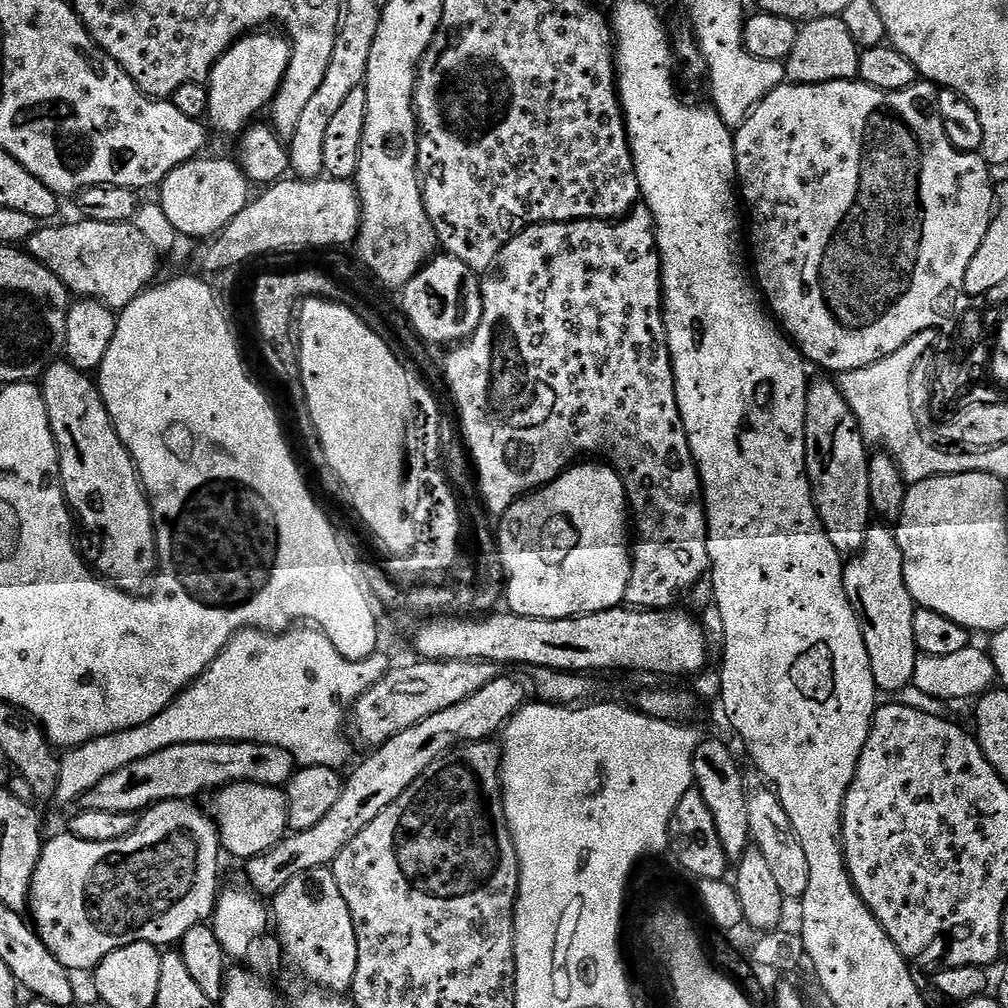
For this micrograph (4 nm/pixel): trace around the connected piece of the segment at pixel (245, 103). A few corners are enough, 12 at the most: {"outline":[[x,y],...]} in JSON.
{"outline":[[240,37],[208,77],[207,119],[243,133],[275,98],[292,46]]}

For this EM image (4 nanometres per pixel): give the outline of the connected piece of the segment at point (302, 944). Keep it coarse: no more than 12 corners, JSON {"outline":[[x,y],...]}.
{"outline":[[331,867],[271,897],[285,958],[309,985],[351,989],[358,938]]}

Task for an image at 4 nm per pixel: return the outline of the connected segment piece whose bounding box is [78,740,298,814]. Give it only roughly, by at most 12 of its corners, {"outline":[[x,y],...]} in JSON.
{"outline":[[241,740],[166,746],[106,774],[83,811],[143,813],[227,784],[283,789],[296,759]]}

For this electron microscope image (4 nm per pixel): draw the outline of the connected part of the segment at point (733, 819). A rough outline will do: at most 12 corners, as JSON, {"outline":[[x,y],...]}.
{"outline":[[701,739],[692,763],[729,861],[749,851],[740,764],[720,740]]}

